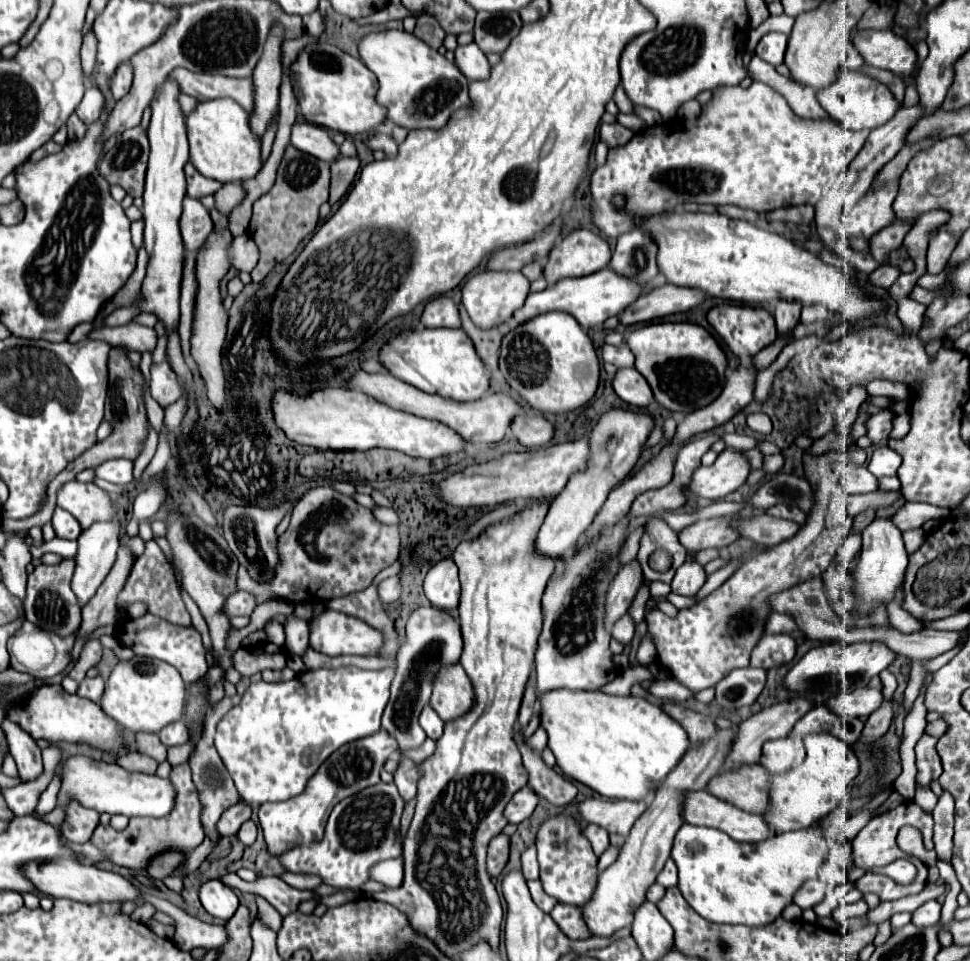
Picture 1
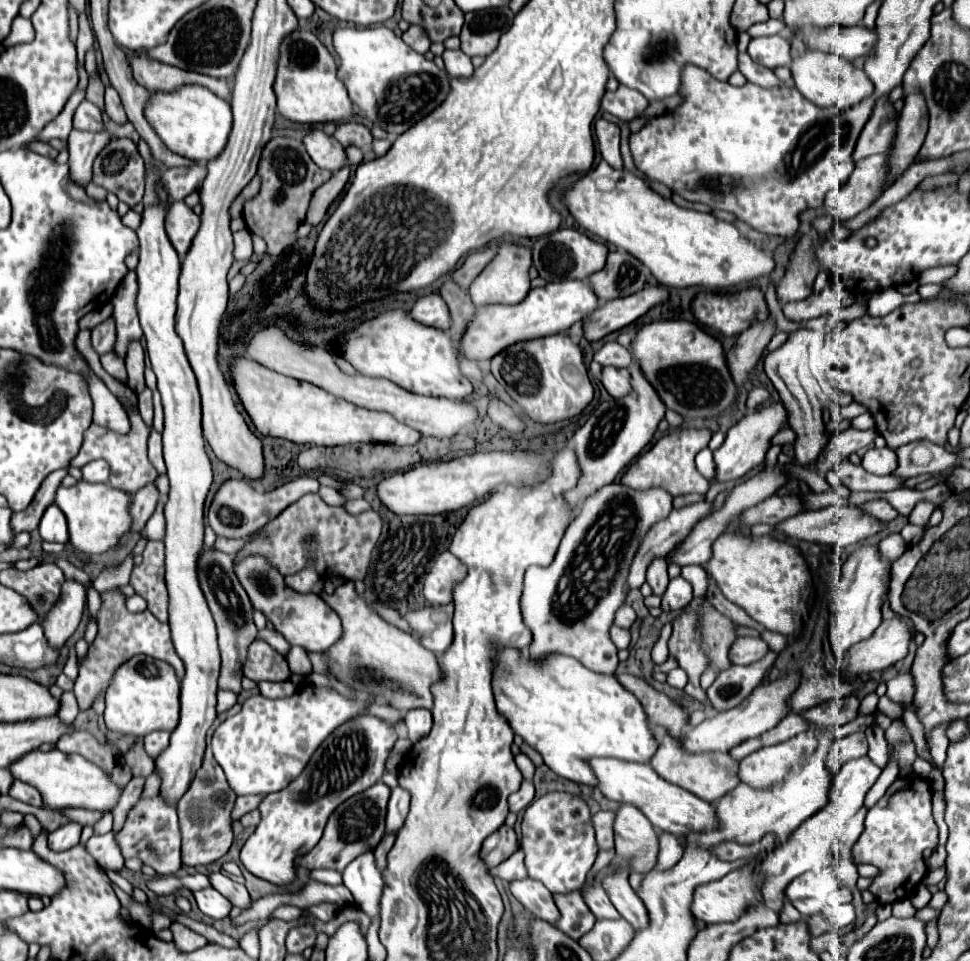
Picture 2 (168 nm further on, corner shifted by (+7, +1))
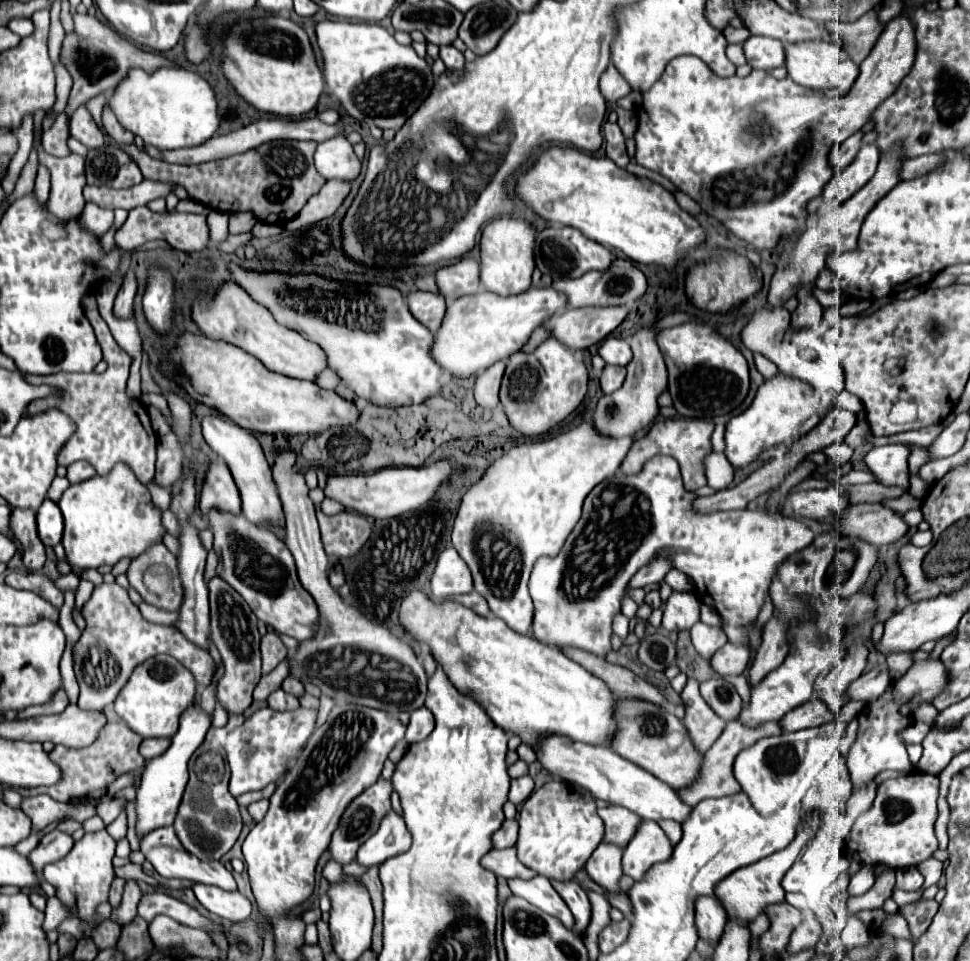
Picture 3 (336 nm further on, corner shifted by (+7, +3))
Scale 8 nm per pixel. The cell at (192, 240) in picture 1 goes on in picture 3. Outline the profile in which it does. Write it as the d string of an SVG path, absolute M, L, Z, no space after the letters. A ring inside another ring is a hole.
M138 206L130 210L130 216L124 222L124 226L116 230L114 242L118 248L134 250L148 240L166 240L172 248L182 252L200 252L210 244L210 230L206 224L206 216L202 214L178 214L178 212L158 214L158 212L152 212L148 206Z

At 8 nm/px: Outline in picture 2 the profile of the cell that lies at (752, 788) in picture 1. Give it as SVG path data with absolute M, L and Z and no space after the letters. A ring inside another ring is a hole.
M658 732L656 734L660 746L658 752L654 754L654 758L650 760L652 768L666 778L668 782L696 794L698 798L706 800L706 802L716 802L720 800L724 794L728 794L730 790L734 790L734 786L740 784L740 776L738 776L738 762L724 752L710 752L710 754L688 754L682 748L680 740L672 740L666 732Z

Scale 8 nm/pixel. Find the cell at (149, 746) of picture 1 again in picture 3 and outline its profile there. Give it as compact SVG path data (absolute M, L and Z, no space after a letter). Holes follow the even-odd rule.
M112 798L112 800L110 800L110 804L102 804L102 802L98 802L96 812L98 812L98 816L104 820L104 824L108 826L108 824L112 824L112 822L116 820L116 816L118 816L118 814L120 814L120 810L122 810L122 806L124 806L124 802L122 802L122 800Z

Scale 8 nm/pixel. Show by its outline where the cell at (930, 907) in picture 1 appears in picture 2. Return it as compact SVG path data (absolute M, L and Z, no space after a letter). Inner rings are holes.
M918 884L918 888L916 888L916 890L912 892L912 896L910 896L910 902L912 902L912 906L914 906L916 910L922 910L924 906L930 904L930 898L932 898L930 890L928 890L924 884Z

